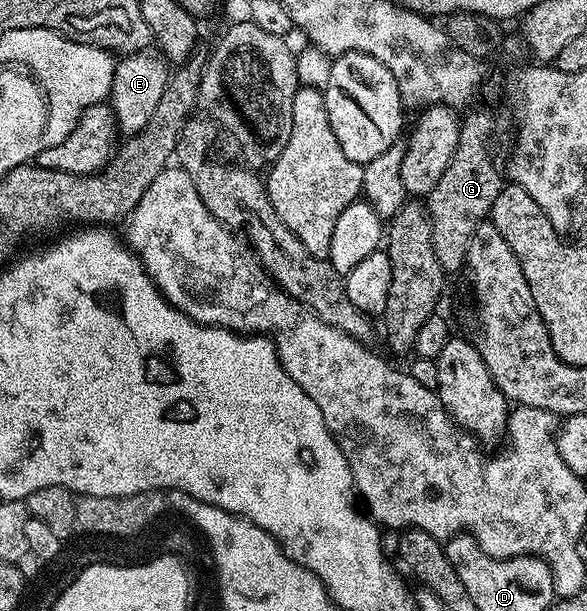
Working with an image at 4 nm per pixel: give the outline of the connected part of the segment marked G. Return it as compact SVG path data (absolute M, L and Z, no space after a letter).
M469 110L463 116L460 125L460 144L446 169L442 173L442 178L438 185L426 196L426 206L428 209L428 218L432 221L432 240L434 241L434 253L446 273L452 271L463 272L465 270L466 249L470 245L470 237L476 231L476 226L485 222L492 214L494 197L502 190L506 183L502 178L502 171L496 168L496 163L492 160L492 147L488 142L492 139L492 115L488 111Z

